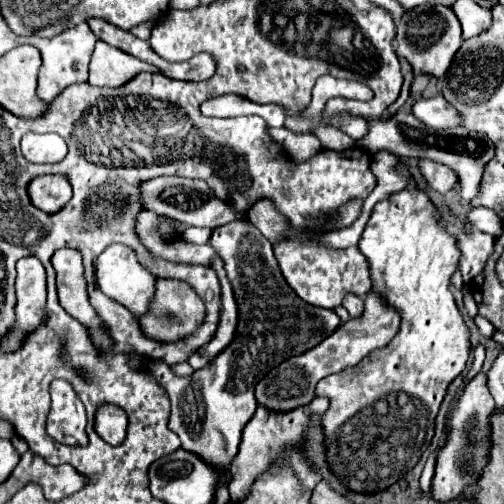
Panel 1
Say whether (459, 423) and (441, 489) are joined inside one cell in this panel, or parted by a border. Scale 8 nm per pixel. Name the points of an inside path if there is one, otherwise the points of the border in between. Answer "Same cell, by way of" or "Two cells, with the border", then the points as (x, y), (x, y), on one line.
Same cell, by way of (449, 475), (443, 487)

